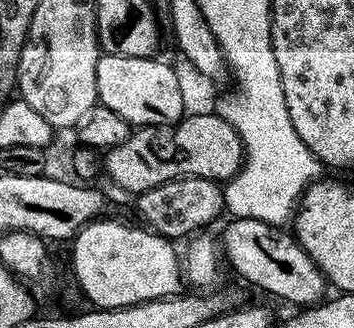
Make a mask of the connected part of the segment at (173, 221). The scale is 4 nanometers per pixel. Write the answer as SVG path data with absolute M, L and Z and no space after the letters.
M182 176L176 180L165 182L161 186L153 186L153 190L145 190L134 197L135 208L144 225L158 236L165 236L172 242L199 234L206 224L211 224L219 215L224 215L223 188L220 181L209 178L193 178Z

